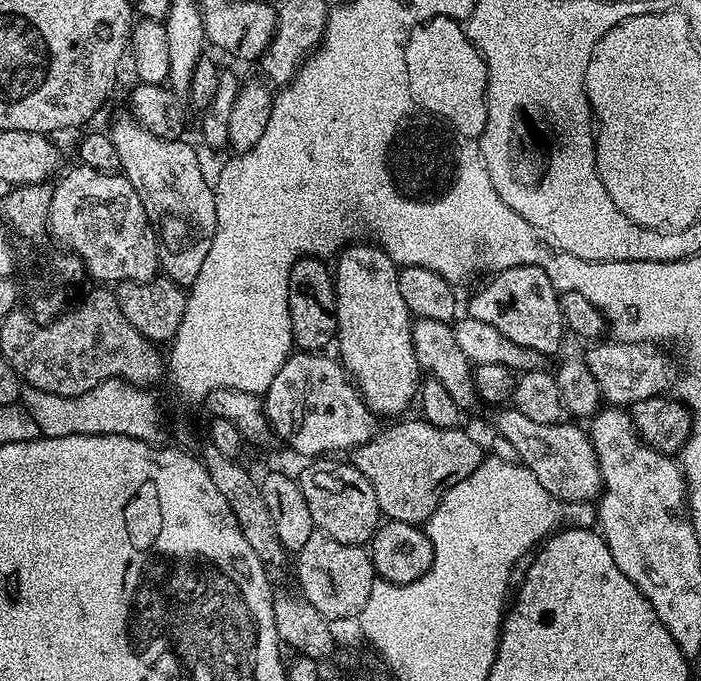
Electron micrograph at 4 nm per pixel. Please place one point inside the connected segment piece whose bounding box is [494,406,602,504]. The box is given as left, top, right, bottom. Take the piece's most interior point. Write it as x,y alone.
561,456

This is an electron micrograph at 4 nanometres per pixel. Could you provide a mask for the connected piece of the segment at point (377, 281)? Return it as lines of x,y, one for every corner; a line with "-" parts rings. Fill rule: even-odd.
352,242
347,245
335,257
334,263
334,287
336,289
336,340
340,344
340,352
338,351
338,359
343,364
349,376
352,377
357,388
360,389
360,396
370,406
370,410
376,413
377,417
392,416
388,418
396,418
399,412
404,412
408,407
413,407
414,401
418,396
418,389
422,379
422,369
418,358
414,354
414,342
412,341
412,325
413,317
408,311
406,302
402,302
402,294
398,290
398,266
391,258
386,255
384,249
377,246
375,243
367,242
368,244
360,244
361,242

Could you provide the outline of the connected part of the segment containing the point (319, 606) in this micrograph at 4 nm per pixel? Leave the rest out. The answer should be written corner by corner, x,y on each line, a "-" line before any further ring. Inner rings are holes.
319,530
313,532
300,552
295,553
294,564
295,560
296,580
304,591
301,592
303,599
331,622
360,613
370,598
372,584
378,579
367,547
334,542
334,538

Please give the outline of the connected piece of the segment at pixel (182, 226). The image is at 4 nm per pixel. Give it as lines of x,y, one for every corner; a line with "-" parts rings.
128,114
113,122
110,135
114,150
120,159
119,171
130,182
130,186
134,186
146,210
148,221
156,231
156,245
160,248
160,267
163,275
181,286
191,286
198,278
198,270
202,270
202,262
206,262
206,254
210,250
210,242
214,242
216,229
216,194
210,180
204,177
204,168
200,165
195,150
184,138
158,138

